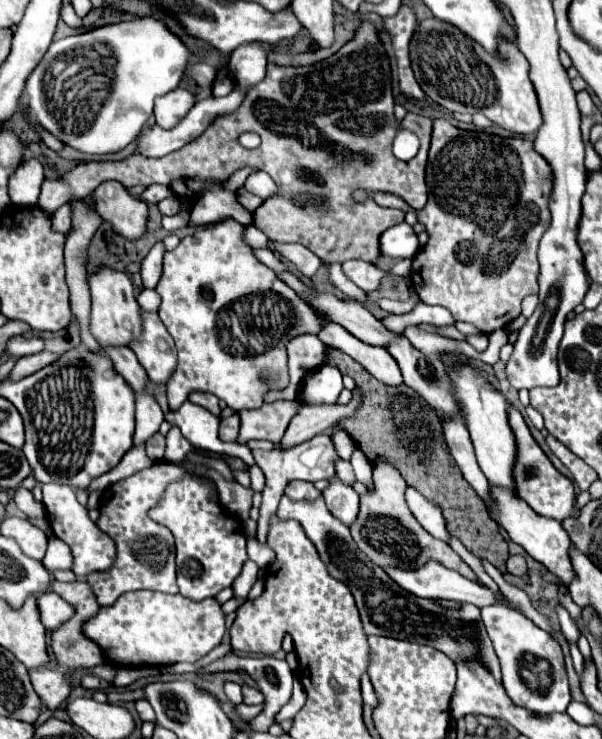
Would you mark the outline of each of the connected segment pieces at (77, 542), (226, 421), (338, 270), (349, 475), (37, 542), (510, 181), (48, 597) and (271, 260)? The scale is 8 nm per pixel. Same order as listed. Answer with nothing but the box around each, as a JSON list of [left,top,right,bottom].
[[43,484,115,576],[219,414,239,442],[327,262,367,302],[335,460,355,484],[1,518,47,560],[411,118,553,332],[37,592,73,630],[253,248,287,272]]

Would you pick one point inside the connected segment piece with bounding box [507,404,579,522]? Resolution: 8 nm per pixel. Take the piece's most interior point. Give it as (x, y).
(549, 493)

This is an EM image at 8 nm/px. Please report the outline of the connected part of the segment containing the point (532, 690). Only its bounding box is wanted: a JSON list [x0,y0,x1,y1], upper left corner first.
[481,606,571,714]

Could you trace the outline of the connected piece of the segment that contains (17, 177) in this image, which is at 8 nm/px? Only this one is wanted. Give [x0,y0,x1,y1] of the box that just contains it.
[9,160,43,206]

